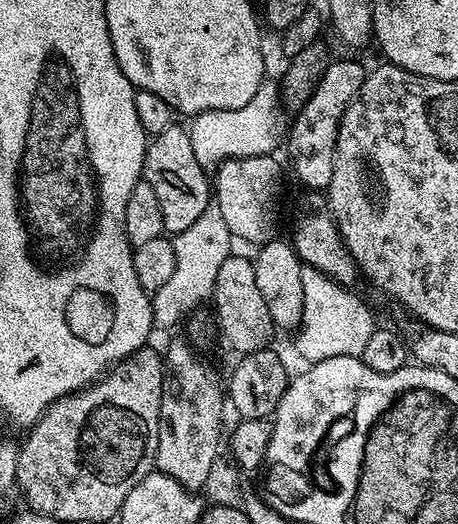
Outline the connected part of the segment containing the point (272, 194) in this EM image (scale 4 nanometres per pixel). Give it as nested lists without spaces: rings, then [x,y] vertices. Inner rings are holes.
[[[267,154],[228,158],[214,170],[214,206],[233,239],[263,244],[273,237],[272,205],[280,194],[280,166]]]

